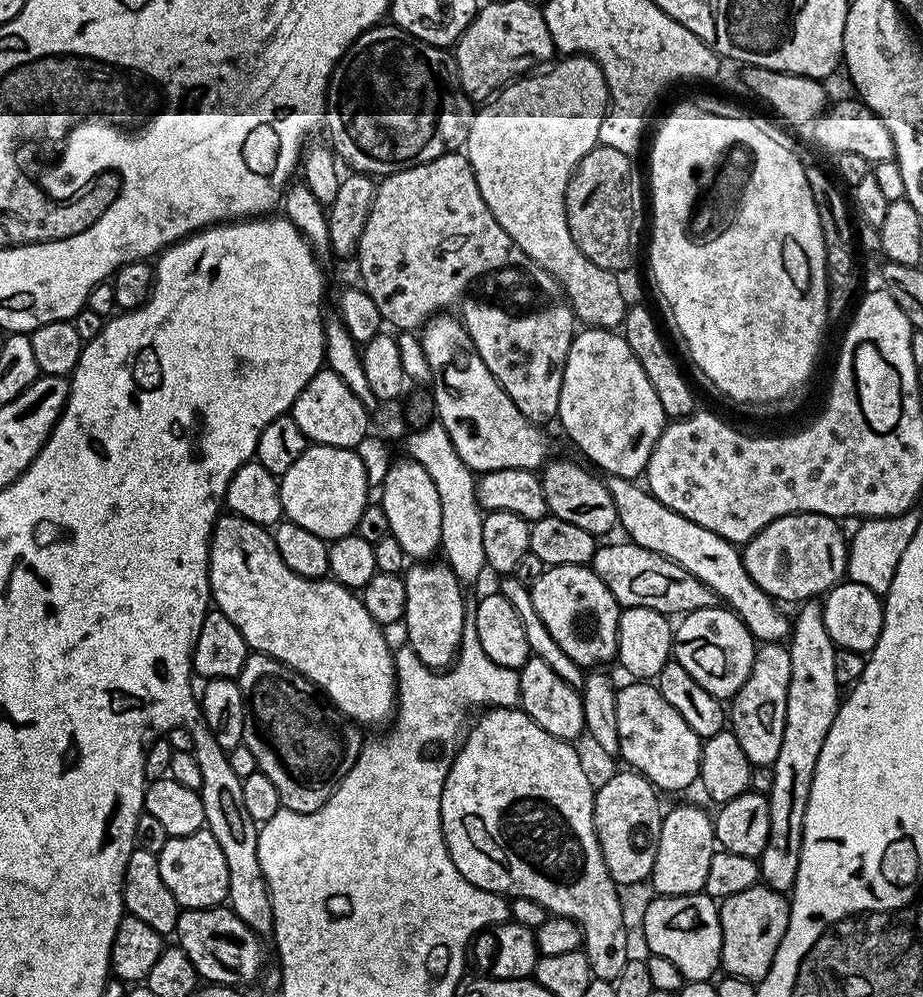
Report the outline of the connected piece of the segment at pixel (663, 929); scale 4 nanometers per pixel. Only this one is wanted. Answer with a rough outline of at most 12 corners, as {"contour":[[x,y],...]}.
{"contour":[[707,894],[657,895],[646,909],[653,956],[685,981],[721,967],[722,926]]}

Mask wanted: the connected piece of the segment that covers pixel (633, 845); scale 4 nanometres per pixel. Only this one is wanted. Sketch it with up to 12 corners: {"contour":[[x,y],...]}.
{"contour":[[614,773],[594,830],[617,886],[651,877],[664,821],[656,785]]}

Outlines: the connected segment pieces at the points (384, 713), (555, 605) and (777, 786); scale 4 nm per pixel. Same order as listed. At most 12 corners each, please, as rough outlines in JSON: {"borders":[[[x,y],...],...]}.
{"borders":[[[212,528],[215,611],[341,717],[396,707],[396,658],[353,589],[294,574],[269,529]],[[591,567],[530,585],[550,638],[581,668],[617,659],[622,606]],[[823,607],[791,621],[763,887],[798,878],[814,766],[842,685]]]}

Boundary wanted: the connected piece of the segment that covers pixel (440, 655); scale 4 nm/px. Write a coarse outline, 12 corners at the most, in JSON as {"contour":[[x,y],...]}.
{"contour":[[447,563],[403,573],[407,647],[426,667],[455,661],[462,581]]}

